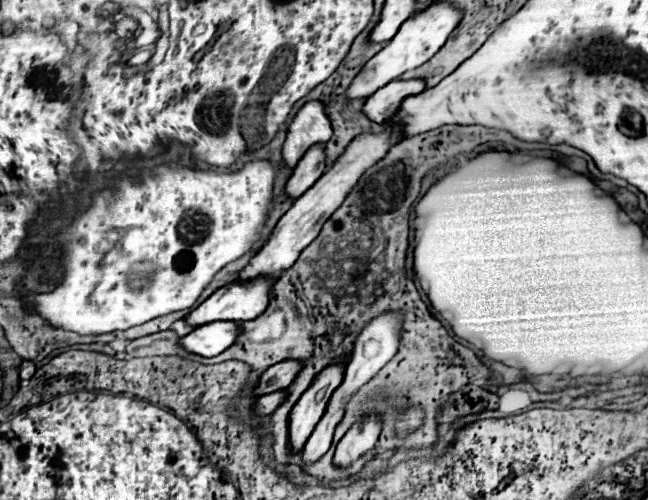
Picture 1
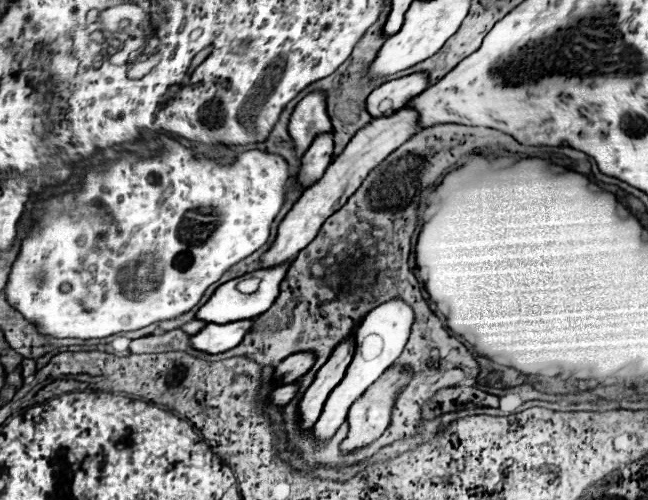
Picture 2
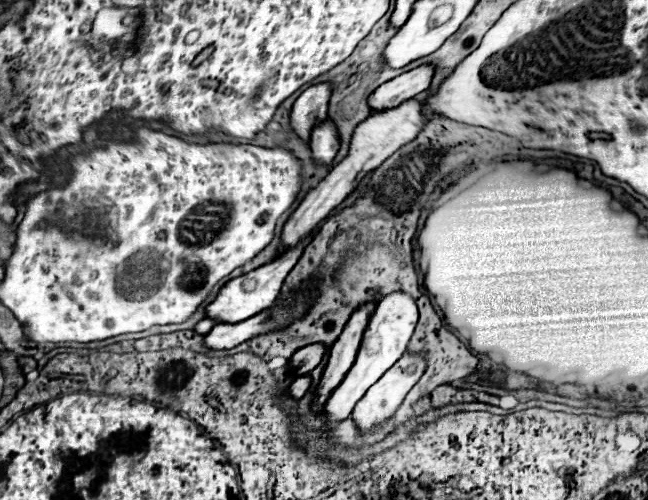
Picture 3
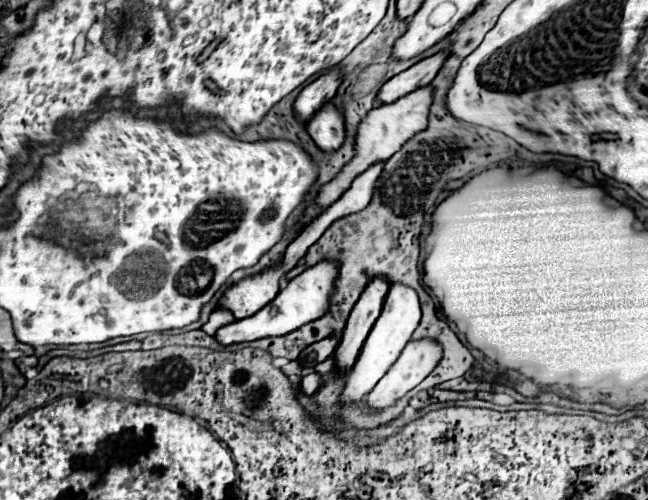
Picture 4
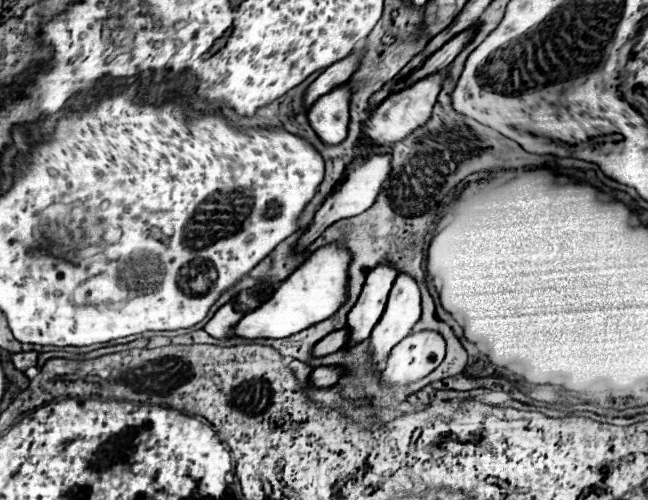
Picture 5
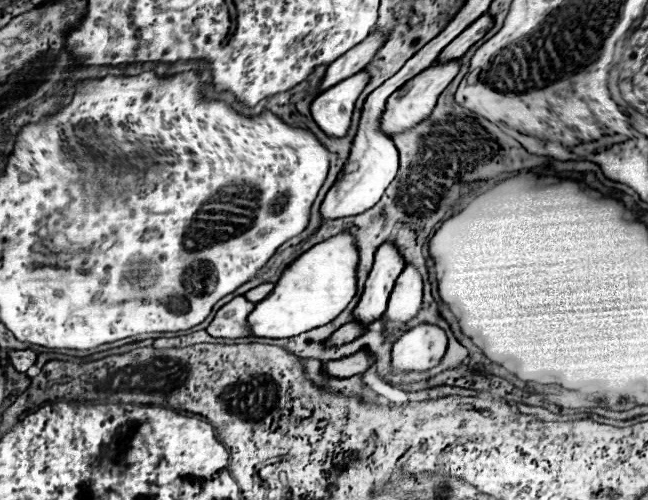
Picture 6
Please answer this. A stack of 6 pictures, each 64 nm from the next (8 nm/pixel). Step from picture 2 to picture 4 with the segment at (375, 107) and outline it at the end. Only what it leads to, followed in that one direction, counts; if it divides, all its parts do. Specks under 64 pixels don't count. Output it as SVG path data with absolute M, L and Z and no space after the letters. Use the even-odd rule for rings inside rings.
M438 52L418 64L414 64L412 68L396 74L394 78L390 78L378 92L378 100L376 104L388 104L394 102L396 98L400 98L402 94L408 94L420 86L426 86L434 80L434 76L438 74L438 70L442 68L442 64L446 62L450 52Z

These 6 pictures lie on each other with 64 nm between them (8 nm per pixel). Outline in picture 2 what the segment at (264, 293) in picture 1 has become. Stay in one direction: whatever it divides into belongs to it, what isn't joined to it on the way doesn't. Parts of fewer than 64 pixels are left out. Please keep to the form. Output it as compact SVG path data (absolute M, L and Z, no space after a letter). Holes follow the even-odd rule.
M292 260L282 262L282 264L278 264L278 266L272 266L272 268L260 268L260 270L248 272L248 274L244 274L244 276L240 276L240 278L234 278L234 280L222 284L222 286L214 292L214 296L198 310L196 318L198 318L198 320L204 320L204 322L228 324L228 322L250 320L250 318L254 318L254 316L260 316L260 314L266 312L266 310L272 306L272 302L276 300L276 296L278 296L278 292L280 292L280 282L284 280L284 274L288 272L288 266L290 266L290 264L292 264ZM244 278L258 278L258 280L260 280L258 290L254 290L254 292L250 292L250 294L240 292L240 290L238 290L238 282L244 280Z

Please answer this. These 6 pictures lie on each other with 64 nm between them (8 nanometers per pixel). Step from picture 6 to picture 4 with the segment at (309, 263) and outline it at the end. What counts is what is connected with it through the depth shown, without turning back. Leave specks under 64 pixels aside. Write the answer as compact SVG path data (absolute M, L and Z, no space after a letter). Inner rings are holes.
M320 260L320 264L310 266L296 278L292 278L286 288L278 292L278 296L268 302L262 310L256 314L242 318L238 322L232 322L218 330L214 336L220 344L234 344L234 342L248 342L248 340L258 340L258 338L268 338L268 336L282 336L290 334L292 330L298 330L300 326L320 320L324 314L328 314L330 308L330 296L334 294L334 284L340 274L340 264L336 260Z

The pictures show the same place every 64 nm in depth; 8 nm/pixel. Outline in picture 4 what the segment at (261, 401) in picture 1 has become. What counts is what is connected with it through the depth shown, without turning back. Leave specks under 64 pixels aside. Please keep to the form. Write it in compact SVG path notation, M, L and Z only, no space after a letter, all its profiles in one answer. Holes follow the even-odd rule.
M310 372L310 374L306 374L306 376L302 378L302 382L300 382L300 392L310 396L310 394L314 394L320 386L322 386L322 376L316 374L316 372Z

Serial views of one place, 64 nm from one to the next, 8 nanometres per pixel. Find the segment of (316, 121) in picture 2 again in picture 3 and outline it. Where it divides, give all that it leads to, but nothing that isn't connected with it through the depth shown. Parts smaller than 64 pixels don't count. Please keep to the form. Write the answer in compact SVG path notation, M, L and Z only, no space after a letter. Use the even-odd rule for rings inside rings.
M322 82L322 84L314 84L314 86L306 88L296 98L296 102L292 106L290 122L292 122L292 128L296 130L296 134L302 140L308 140L310 138L310 130L316 124L320 124L322 120L326 120L330 94L332 94L332 84L330 82Z

